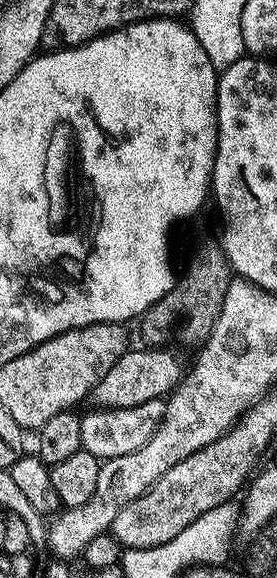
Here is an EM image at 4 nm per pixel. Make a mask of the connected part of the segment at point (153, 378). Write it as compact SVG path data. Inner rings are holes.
M141 346L135 350L128 350L100 378L100 382L94 387L92 393L93 403L105 408L131 408L140 406L144 402L162 400L169 397L170 393L181 384L184 377L184 368L178 361L178 356L174 352L169 352L166 346Z

